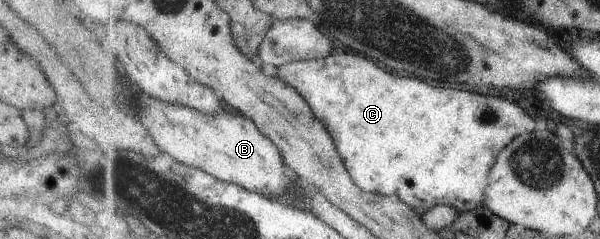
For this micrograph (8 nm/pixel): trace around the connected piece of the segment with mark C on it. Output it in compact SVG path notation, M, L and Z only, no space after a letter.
M341 51L339 54L330 54L329 56L318 59L307 59L280 66L277 70L276 77L291 84L293 88L297 88L297 92L305 98L313 109L315 116L324 123L331 136L336 141L345 166L349 169L349 174L356 180L357 186L361 190L372 192L373 194L382 194L387 196L397 196L399 200L405 201L405 204L413 206L413 208L423 208L427 210L437 205L447 205L457 208L460 213L473 210L483 205L485 198L485 186L489 182L489 171L493 168L493 163L497 160L499 152L519 134L523 132L533 132L535 130L535 120L519 104L509 102L505 98L496 96L479 96L475 92L463 92L463 90L453 90L453 88L433 88L433 84L423 82L421 78L413 78L413 76L397 76L395 72L389 72L385 68L381 68L377 62L371 64L369 58L359 56L355 52Z

